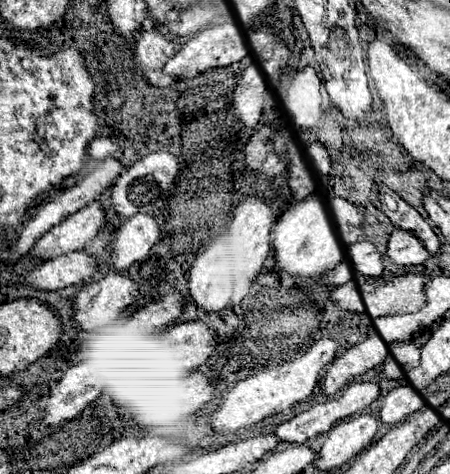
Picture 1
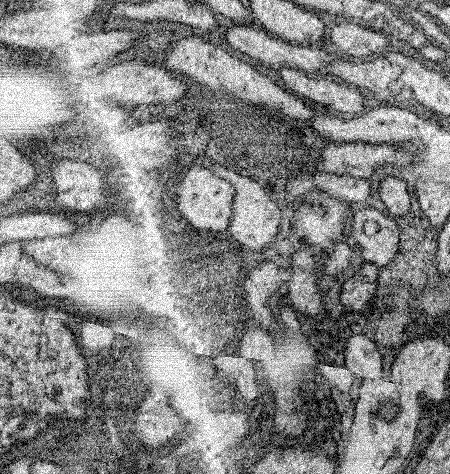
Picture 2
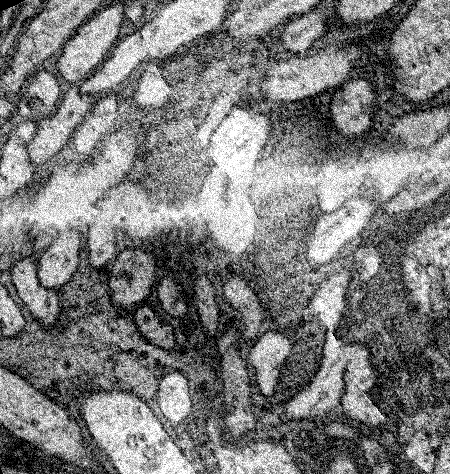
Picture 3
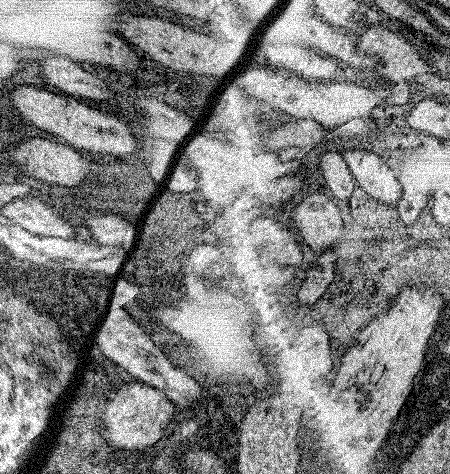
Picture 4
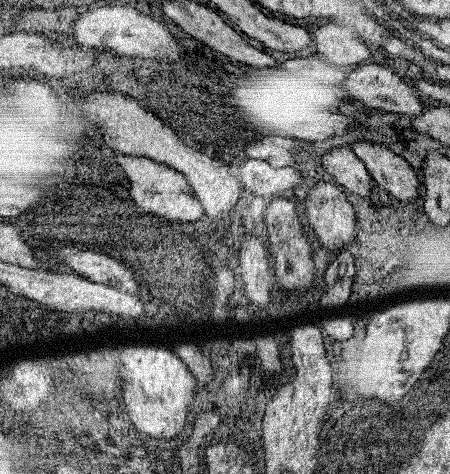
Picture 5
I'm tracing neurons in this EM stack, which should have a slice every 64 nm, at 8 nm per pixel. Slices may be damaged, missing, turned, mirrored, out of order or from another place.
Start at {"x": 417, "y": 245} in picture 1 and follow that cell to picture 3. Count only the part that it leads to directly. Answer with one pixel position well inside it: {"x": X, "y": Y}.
{"x": 57, "y": 266}

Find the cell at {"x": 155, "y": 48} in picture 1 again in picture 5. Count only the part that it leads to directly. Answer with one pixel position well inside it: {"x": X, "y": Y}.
{"x": 157, "y": 395}

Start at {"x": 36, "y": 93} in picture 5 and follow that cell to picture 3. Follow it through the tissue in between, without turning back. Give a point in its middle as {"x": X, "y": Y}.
{"x": 298, "y": 37}

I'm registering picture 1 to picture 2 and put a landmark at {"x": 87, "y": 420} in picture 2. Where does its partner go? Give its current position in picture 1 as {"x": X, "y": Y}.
{"x": 78, "y": 65}

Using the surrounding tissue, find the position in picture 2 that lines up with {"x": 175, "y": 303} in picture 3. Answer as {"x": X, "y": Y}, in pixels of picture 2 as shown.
{"x": 329, "y": 261}

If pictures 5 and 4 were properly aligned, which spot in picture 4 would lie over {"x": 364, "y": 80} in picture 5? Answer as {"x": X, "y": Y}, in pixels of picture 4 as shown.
{"x": 367, "y": 46}

